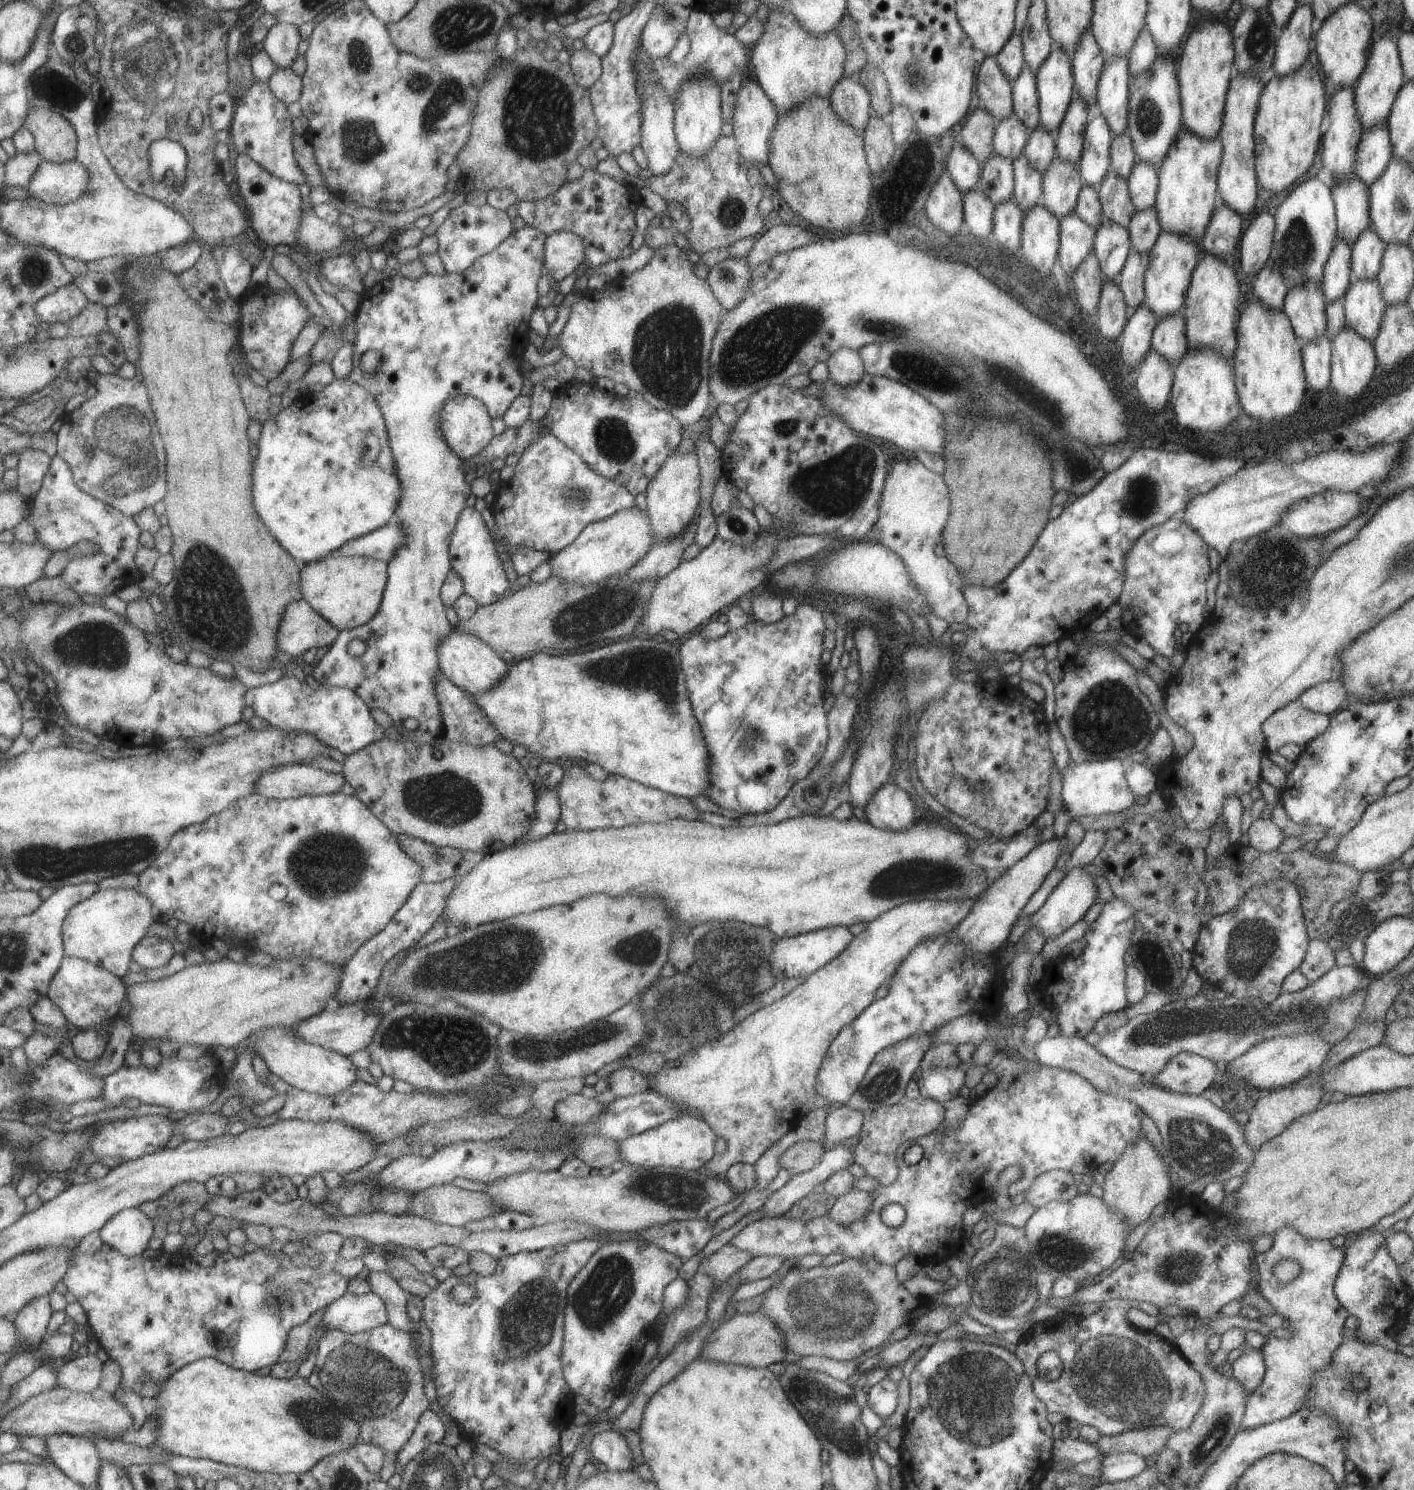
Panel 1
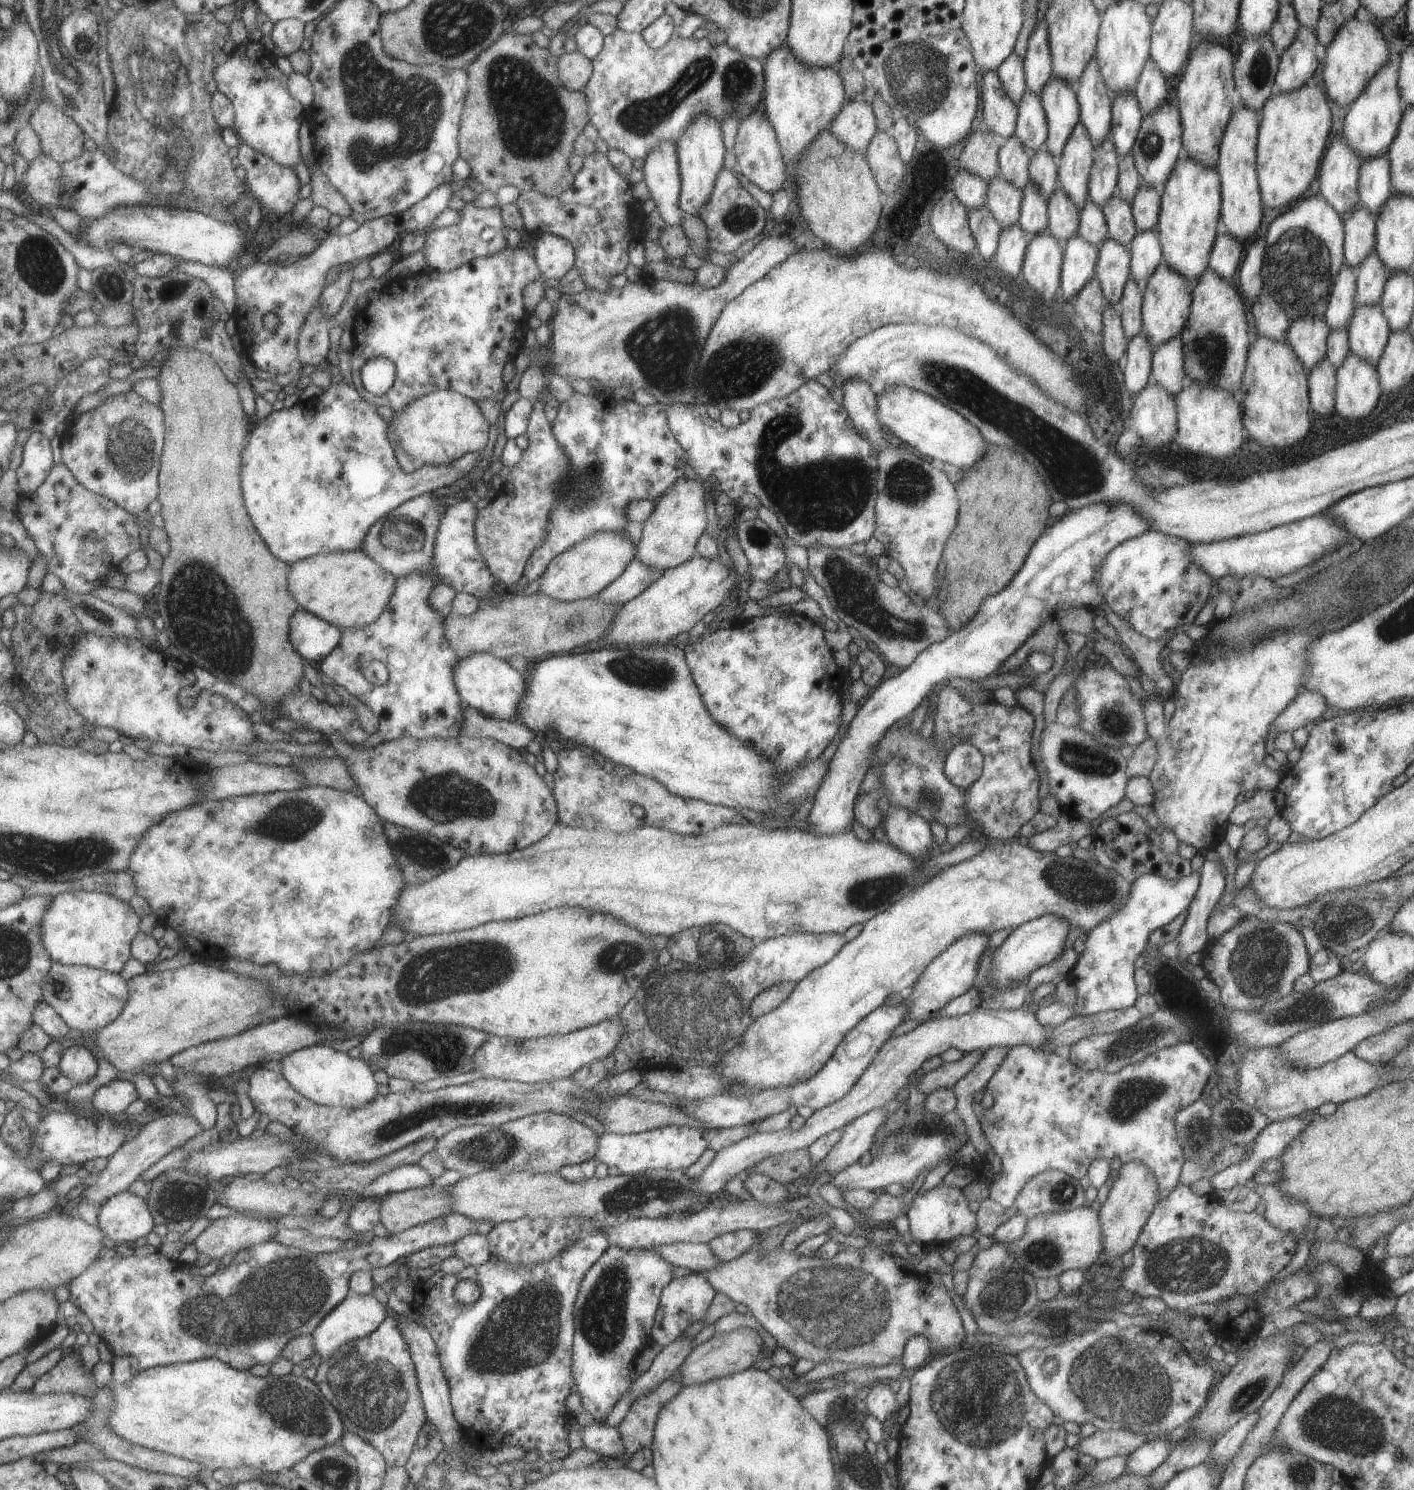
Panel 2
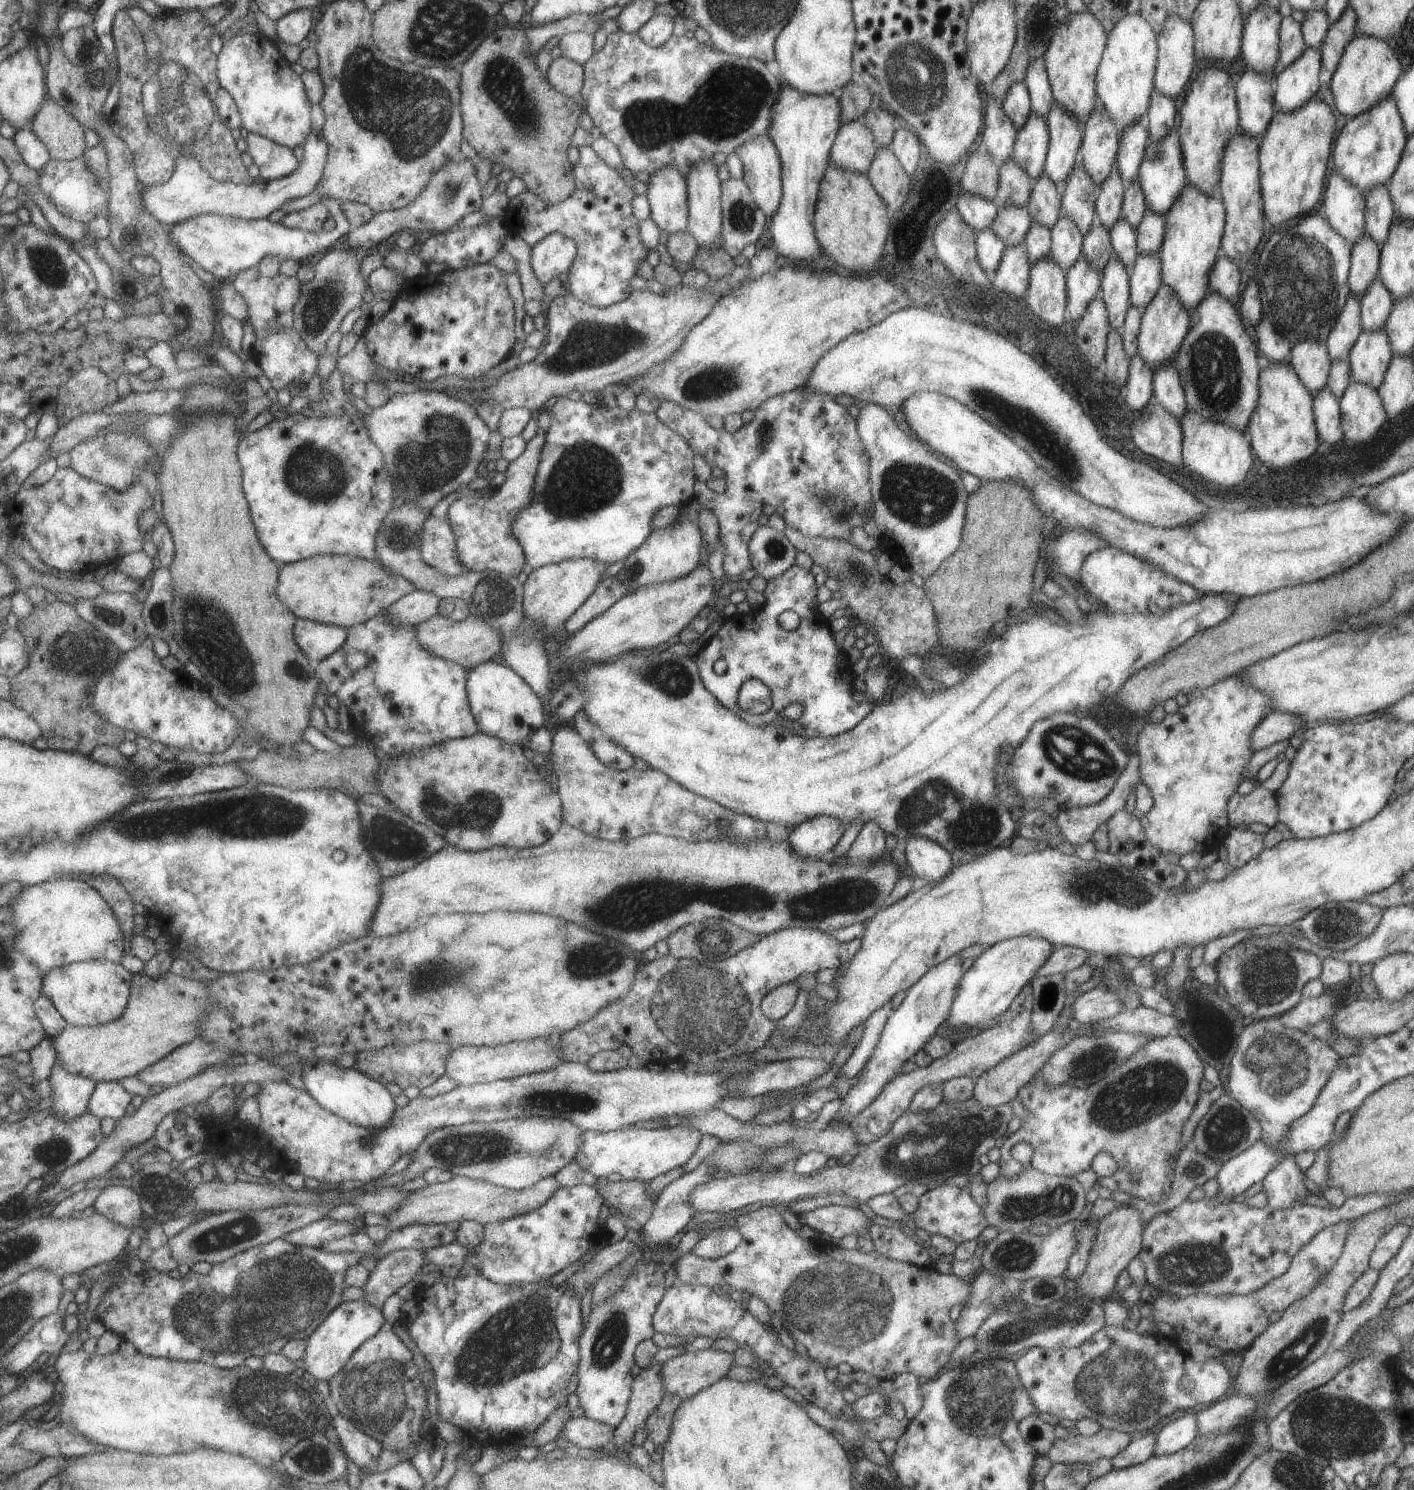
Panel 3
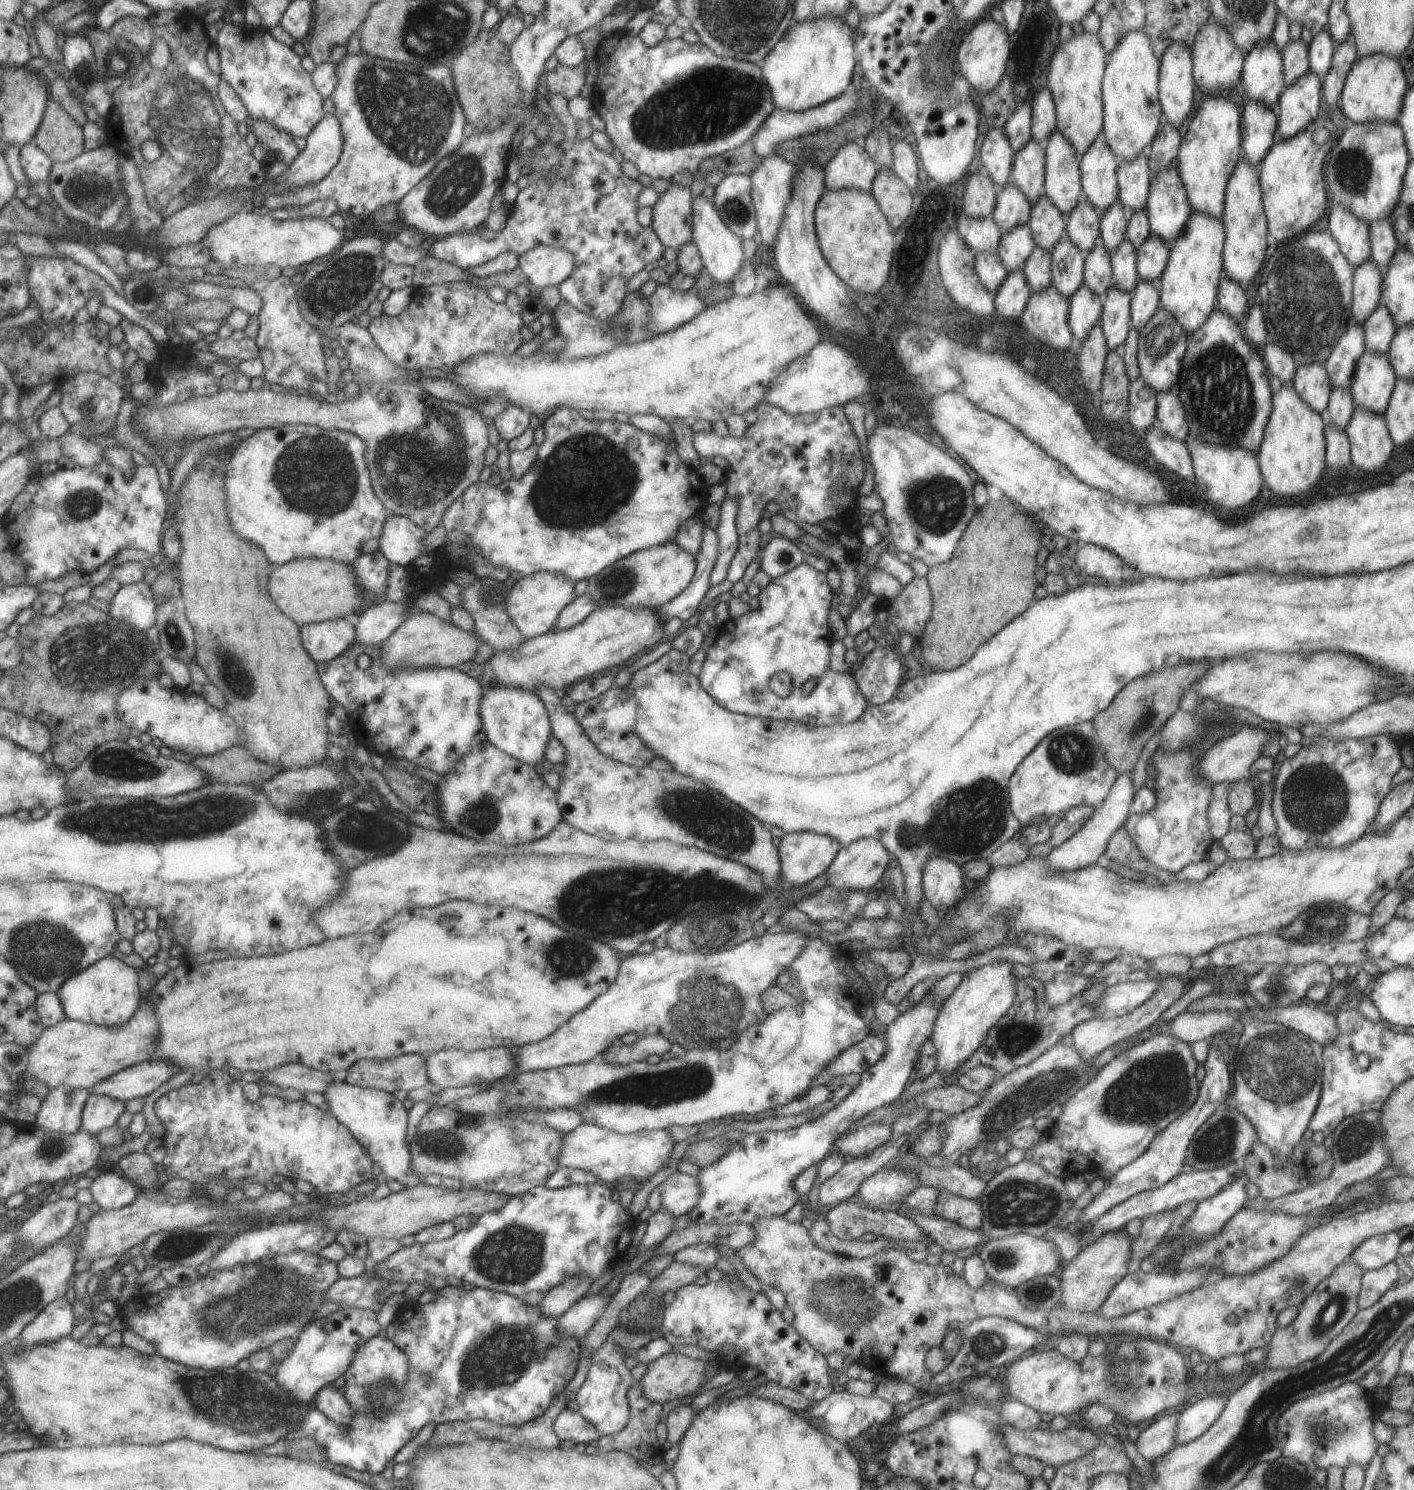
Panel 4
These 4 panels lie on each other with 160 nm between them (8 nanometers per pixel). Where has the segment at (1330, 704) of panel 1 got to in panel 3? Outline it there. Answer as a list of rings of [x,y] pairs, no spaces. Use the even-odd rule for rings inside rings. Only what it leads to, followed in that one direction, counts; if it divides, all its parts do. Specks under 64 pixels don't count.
[[[1271,711],[1254,726],[1250,734],[1252,754],[1260,748],[1289,739],[1304,724],[1301,715],[1287,711]]]

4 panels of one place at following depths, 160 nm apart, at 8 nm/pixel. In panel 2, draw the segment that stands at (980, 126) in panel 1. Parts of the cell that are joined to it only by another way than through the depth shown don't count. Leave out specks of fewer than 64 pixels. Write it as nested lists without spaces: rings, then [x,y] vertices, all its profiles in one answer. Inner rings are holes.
[[[983,128],[969,133],[959,154],[959,168],[964,168],[982,178],[986,184],[991,177],[999,175],[997,151],[1001,138]]]

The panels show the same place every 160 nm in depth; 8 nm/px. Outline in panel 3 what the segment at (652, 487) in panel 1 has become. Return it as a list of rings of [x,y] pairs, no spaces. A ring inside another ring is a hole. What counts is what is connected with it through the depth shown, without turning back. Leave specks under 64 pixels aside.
[[[695,496],[691,497],[684,503],[679,503],[676,506],[677,518],[672,522],[672,525],[663,527],[655,527],[649,533],[648,537],[633,551],[625,557],[625,563],[621,571],[615,576],[617,580],[627,583],[630,586],[630,592],[633,592],[640,586],[647,586],[655,583],[669,582],[676,578],[681,578],[684,574],[687,574],[690,570],[695,568],[695,564],[699,560],[699,552],[701,552],[702,536],[698,525],[699,516],[699,502]]]

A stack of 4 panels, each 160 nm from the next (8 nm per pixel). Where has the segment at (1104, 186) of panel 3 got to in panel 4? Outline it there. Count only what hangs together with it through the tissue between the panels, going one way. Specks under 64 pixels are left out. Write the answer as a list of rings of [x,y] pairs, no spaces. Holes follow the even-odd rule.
[[[1115,199],[1102,213],[1099,213],[1099,241],[1111,253],[1126,238],[1127,215],[1122,204]]]

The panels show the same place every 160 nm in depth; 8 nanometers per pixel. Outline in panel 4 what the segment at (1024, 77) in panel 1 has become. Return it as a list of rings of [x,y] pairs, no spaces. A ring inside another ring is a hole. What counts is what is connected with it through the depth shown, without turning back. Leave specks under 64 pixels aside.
[[[1029,139],[1014,152],[1009,181],[1021,189],[1031,205],[1045,196],[1043,145]]]

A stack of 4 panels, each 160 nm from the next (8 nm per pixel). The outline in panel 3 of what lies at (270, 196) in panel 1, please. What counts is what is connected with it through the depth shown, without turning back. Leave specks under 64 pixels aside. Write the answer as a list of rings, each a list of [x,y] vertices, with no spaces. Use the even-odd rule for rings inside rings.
[[[244,133],[247,151],[253,163],[260,169],[259,180],[275,181],[288,177],[299,168],[299,160],[293,150],[273,142],[270,138],[257,133]]]

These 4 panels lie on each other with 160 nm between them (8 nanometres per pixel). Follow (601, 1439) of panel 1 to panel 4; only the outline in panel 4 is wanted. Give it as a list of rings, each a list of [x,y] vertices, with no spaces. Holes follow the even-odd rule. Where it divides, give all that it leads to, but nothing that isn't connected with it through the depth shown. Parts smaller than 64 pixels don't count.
[[[564,1408],[559,1411],[552,1423],[552,1430],[559,1441],[571,1440],[573,1443],[594,1444],[601,1437],[600,1432],[584,1419],[578,1411]]]

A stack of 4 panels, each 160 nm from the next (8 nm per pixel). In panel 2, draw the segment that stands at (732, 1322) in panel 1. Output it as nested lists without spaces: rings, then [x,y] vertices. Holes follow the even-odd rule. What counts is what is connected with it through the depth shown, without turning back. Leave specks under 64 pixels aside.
[[[738,1327],[730,1333],[716,1333],[705,1342],[695,1345],[677,1369],[683,1385],[702,1383],[709,1379],[729,1376],[753,1366],[761,1359],[763,1343],[759,1333],[750,1327]]]

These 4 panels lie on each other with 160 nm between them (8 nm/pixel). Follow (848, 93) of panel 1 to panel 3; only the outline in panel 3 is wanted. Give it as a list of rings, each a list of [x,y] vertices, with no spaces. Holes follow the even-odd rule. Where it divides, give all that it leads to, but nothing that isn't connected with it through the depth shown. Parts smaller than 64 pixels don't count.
[[[863,117],[839,125],[830,148],[829,162],[840,169],[866,174],[876,145]]]

